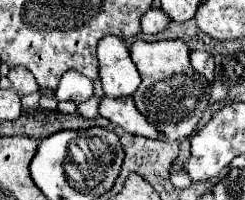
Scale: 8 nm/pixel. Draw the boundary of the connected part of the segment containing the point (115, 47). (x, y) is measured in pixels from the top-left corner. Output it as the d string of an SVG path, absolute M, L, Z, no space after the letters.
M104 36L98 42L98 62L100 62L100 82L102 90L110 98L132 96L140 86L140 74L134 66L128 46L118 36Z

